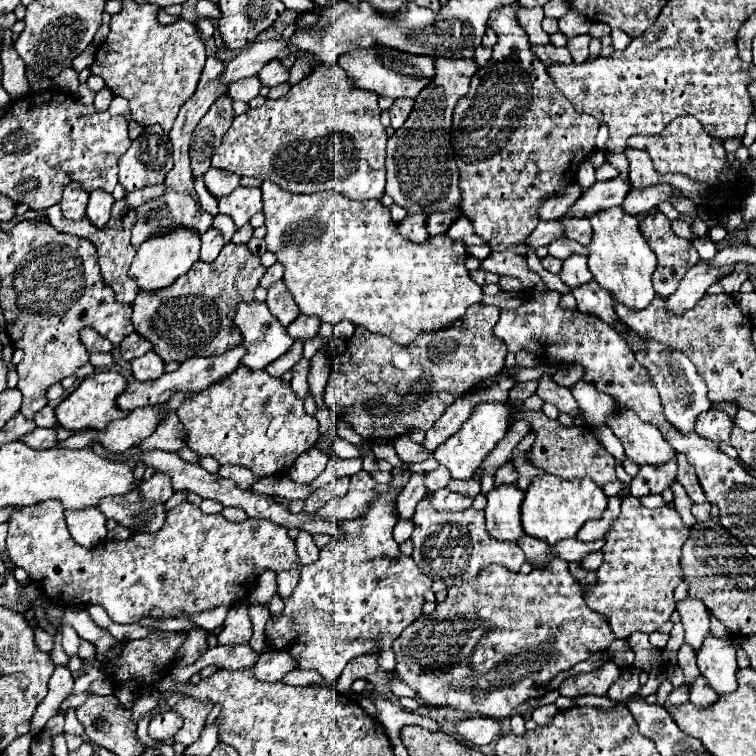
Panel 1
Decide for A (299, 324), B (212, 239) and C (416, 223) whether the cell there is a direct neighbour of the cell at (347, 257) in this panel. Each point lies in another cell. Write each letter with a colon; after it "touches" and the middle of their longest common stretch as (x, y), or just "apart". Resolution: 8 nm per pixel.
A: touches (311, 316)
B: apart
C: touches (407, 237)

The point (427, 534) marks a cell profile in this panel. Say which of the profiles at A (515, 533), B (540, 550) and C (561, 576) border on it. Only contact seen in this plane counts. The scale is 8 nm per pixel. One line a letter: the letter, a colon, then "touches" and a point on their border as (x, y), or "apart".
A: touches (491, 535)
B: touches (522, 550)
C: touches (483, 568)

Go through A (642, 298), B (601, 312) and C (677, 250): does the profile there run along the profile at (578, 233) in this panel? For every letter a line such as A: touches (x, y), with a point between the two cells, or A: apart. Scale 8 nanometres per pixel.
A: touches (591, 229)
B: apart
C: apart

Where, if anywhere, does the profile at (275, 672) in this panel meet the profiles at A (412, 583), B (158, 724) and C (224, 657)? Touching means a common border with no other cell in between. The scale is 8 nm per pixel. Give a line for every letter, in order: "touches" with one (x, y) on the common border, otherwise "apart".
A: touches (289, 653)
B: apart
C: touches (256, 661)

